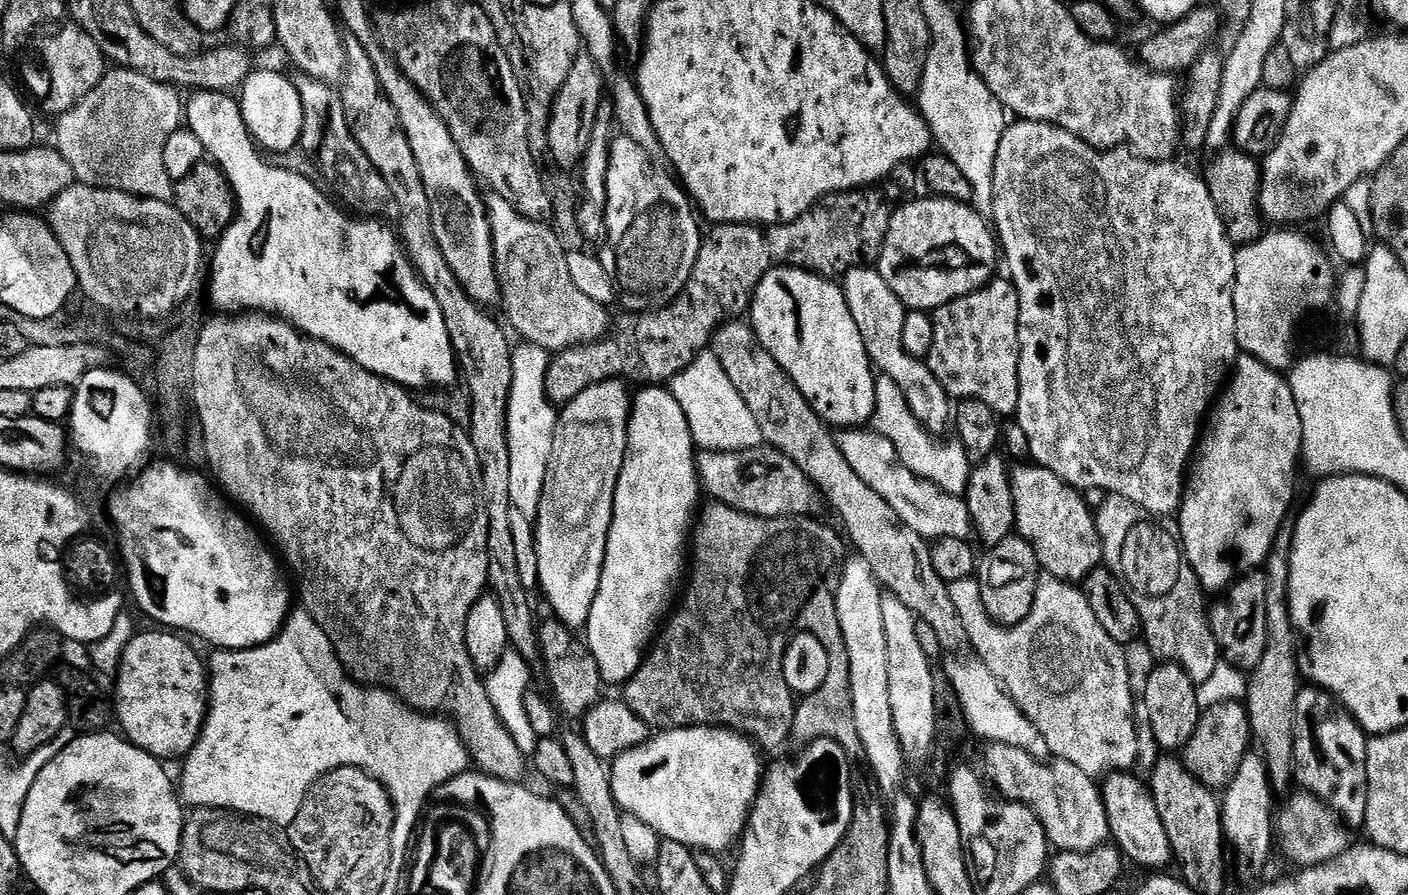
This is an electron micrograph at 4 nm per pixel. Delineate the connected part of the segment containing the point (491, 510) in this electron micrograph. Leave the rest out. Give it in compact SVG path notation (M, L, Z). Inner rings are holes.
M347 37L344 41L348 65L344 71L342 87L339 89L342 98L342 106L346 110L346 122L354 134L354 142L362 146L362 154L374 162L374 170L382 174L386 186L394 194L394 202L398 202L396 216L400 220L398 236L402 241L403 251L408 254L408 261L414 266L414 270L422 278L422 282L434 294L434 302L438 302L438 310L442 310L442 318L446 322L446 334L450 334L452 350L456 354L456 362L462 373L462 380L468 383L466 395L472 402L470 414L470 426L466 429L468 437L472 439L474 450L478 454L478 466L482 470L482 486L486 498L486 514L488 515L488 537L486 538L486 550L488 551L488 588L490 595L502 606L502 619L506 621L506 634L509 645L525 658L532 658L538 652L538 619L532 609L530 590L522 586L522 577L518 574L518 557L514 546L514 533L510 526L510 510L513 508L510 502L510 442L508 441L508 403L510 402L510 386L514 382L514 370L512 369L513 345L508 345L509 333L500 329L498 321L485 309L462 290L462 282L454 276L454 270L450 270L445 255L442 254L442 246L438 244L438 237L434 234L434 214L430 210L430 198L426 195L426 186L422 186L422 170L418 170L418 158L414 158L414 150L410 150L410 138L406 138L406 130L398 118L398 110L390 102L390 98L384 93L382 82L378 82L378 70L374 70L374 62L370 54L358 42Z

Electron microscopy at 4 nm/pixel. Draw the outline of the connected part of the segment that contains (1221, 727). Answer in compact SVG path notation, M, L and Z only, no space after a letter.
M1243 703L1219 704L1213 708L1203 709L1198 730L1190 738L1190 742L1182 749L1182 761L1191 775L1198 782L1211 790L1223 790L1238 774L1238 766L1242 766L1242 758L1254 744L1252 724L1248 720L1248 709Z

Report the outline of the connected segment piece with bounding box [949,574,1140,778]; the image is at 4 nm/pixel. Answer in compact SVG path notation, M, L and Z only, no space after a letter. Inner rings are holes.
M1047 574L1041 575L1040 583L1036 586L1036 597L1030 614L1025 620L1014 625L1013 628L1005 628L989 617L986 606L981 602L979 583L967 582L963 579L950 584L949 590L950 598L953 599L954 606L957 607L958 614L961 615L962 626L966 629L966 636L971 649L976 650L975 655L984 661L984 665L991 670L996 681L1004 687L1005 692L1011 696L1013 702L1023 710L1024 716L1030 718L1030 722L1034 722L1034 726L1038 726L1042 738L1046 738L1046 746L1050 746L1055 759L1065 760L1074 766L1078 766L1078 770L1082 770L1082 774L1093 778L1103 778L1109 772L1126 772L1135 769L1136 759L1140 756L1140 740L1136 737L1136 716L1132 713L1132 676L1128 673L1128 656L1124 653L1127 651L1121 644L1114 642L1114 638L1110 638L1110 634L1106 634L1106 630L1102 630L1094 610L1090 610L1090 602L1084 597L1083 587L1067 584L1065 580L1059 580Z

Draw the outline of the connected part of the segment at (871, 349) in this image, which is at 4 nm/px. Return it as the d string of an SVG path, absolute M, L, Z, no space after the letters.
M872 266L850 270L842 278L842 287L846 302L850 306L850 314L854 314L858 334L862 334L866 354L872 359L873 365L883 375L891 378L898 390L902 390L914 418L918 418L920 425L933 436L943 437L943 432L950 428L954 420L954 401L946 394L942 382L934 378L927 363L914 358L906 350L902 342L902 332L906 330L908 312L898 294L894 294L894 290L886 286L886 278L882 278L880 271Z

